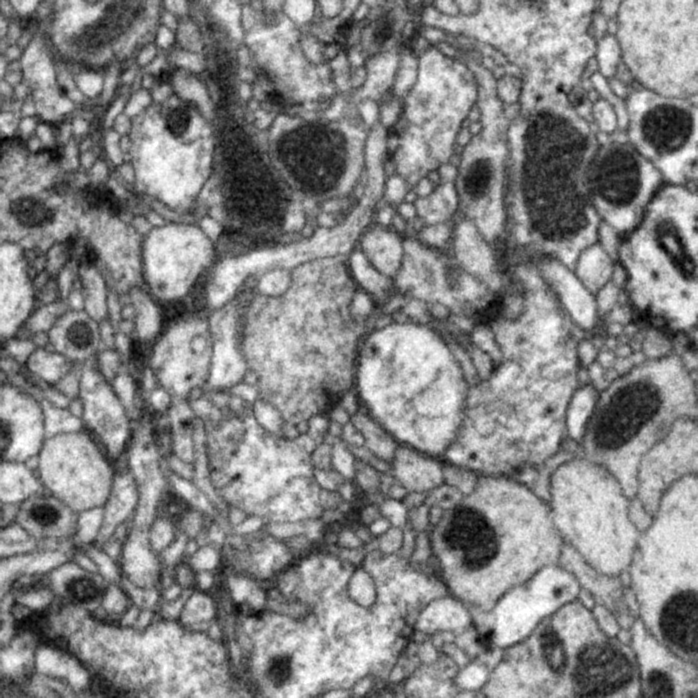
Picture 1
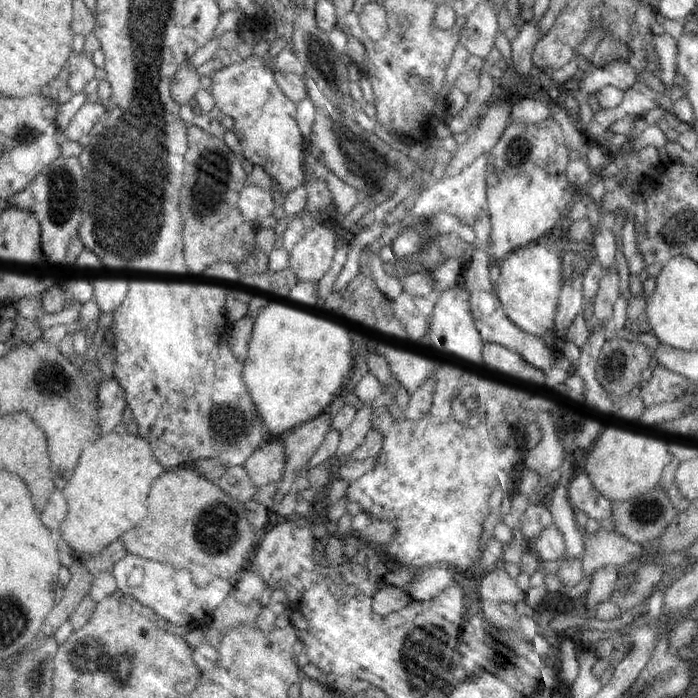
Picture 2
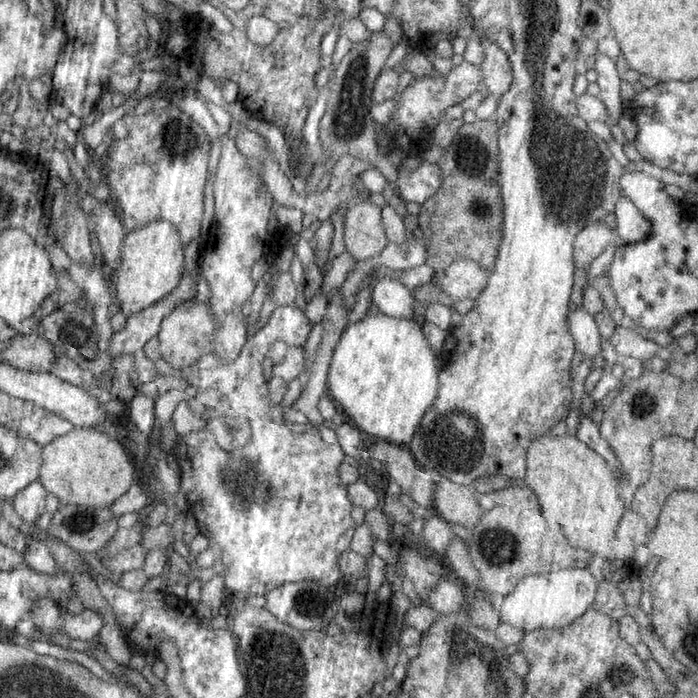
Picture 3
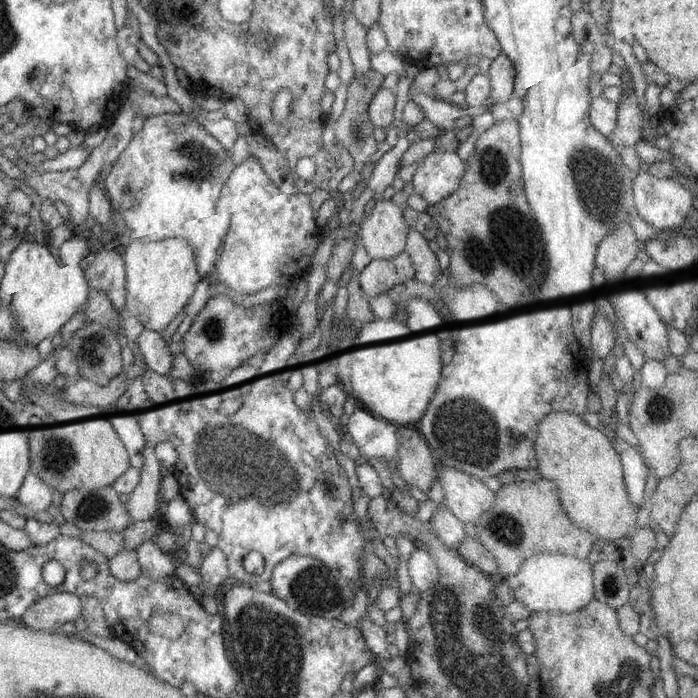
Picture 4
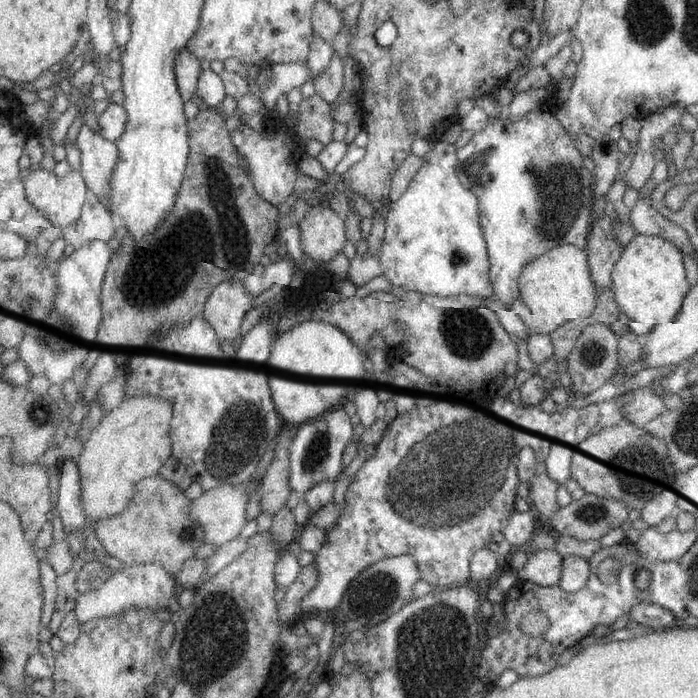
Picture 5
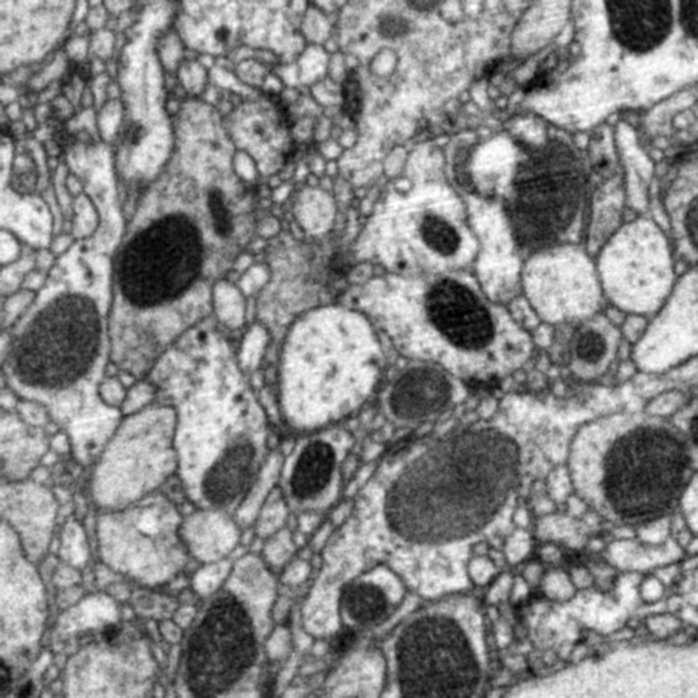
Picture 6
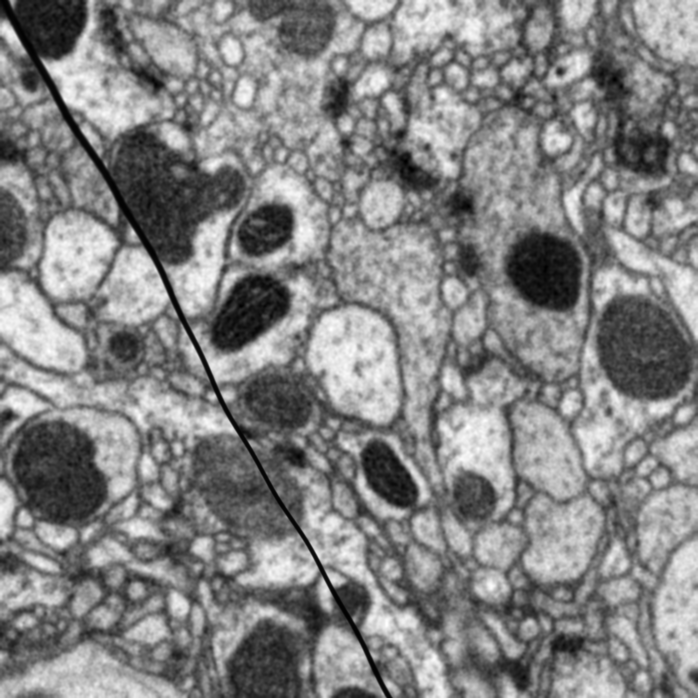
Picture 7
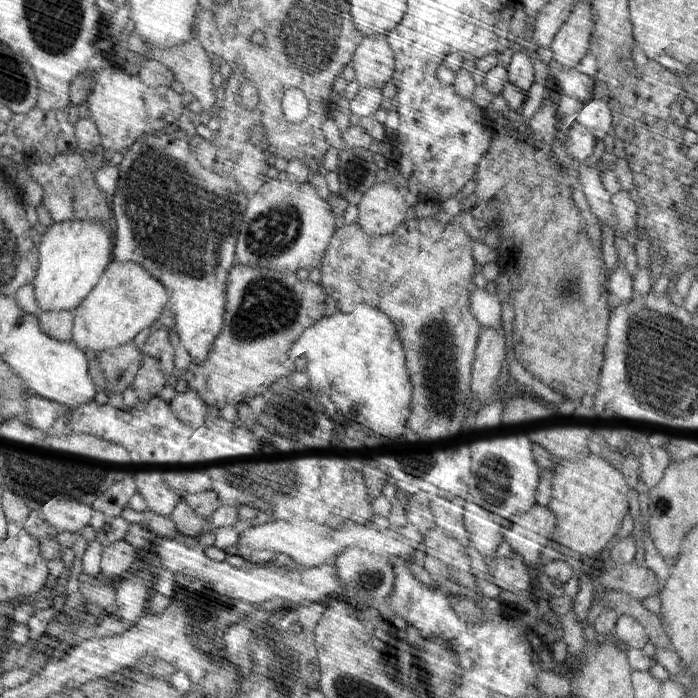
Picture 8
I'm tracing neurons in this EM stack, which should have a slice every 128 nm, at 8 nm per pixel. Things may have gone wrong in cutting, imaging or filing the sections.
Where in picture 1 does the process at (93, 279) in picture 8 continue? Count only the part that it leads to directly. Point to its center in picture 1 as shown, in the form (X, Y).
(0, 298)

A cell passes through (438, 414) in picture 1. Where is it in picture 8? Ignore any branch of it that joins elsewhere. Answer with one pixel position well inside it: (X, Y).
(354, 356)

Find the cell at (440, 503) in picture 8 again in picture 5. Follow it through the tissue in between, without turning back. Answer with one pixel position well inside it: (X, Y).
(275, 489)

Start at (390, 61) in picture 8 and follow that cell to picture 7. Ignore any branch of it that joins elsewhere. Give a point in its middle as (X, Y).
(376, 42)

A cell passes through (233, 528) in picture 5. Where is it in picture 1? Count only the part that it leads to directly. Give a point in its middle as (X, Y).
(416, 472)

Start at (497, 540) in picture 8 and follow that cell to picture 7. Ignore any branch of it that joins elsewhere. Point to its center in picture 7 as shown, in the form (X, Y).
(398, 272)

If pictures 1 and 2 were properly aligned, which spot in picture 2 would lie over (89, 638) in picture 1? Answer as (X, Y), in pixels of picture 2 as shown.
(612, 641)

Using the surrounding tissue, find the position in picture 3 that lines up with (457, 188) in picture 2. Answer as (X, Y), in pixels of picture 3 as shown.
(230, 161)

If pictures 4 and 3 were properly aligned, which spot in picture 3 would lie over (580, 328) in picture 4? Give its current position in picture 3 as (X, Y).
(566, 346)

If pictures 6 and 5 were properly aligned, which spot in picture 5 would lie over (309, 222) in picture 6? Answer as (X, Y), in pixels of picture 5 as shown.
(313, 234)

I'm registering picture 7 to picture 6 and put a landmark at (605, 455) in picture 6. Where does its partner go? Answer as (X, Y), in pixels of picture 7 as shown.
(98, 452)

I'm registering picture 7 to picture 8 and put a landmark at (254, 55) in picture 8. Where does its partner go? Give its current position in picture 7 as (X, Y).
(255, 49)

